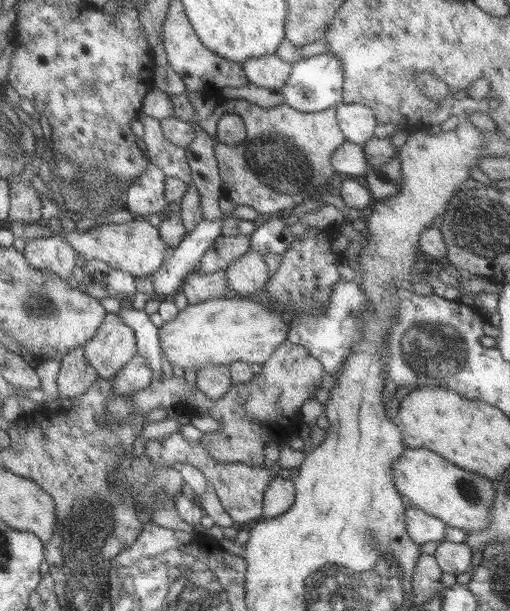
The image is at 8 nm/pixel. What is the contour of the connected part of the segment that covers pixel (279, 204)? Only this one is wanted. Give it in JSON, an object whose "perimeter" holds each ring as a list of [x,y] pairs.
{"perimeter":[[[187,93],[170,95],[174,109],[174,117],[187,122],[197,122],[216,142],[214,154],[216,155],[220,176],[224,190],[224,198],[230,200],[236,206],[245,205],[265,215],[279,215],[279,211],[291,211],[299,206],[305,199],[311,198],[319,185],[327,183],[335,177],[331,156],[336,149],[342,146],[346,140],[338,124],[336,108],[325,111],[303,113],[293,109],[290,105],[279,104],[270,108],[262,108],[256,104],[243,101],[243,99],[231,99],[221,105],[221,115],[235,114],[243,118],[246,125],[246,138],[237,147],[226,145],[216,139],[217,124],[219,121],[219,106],[213,113],[203,119],[196,114]]]}

